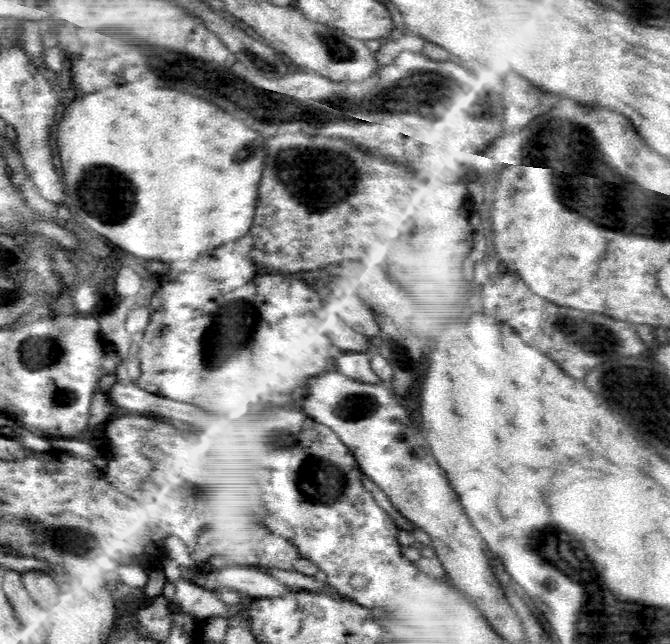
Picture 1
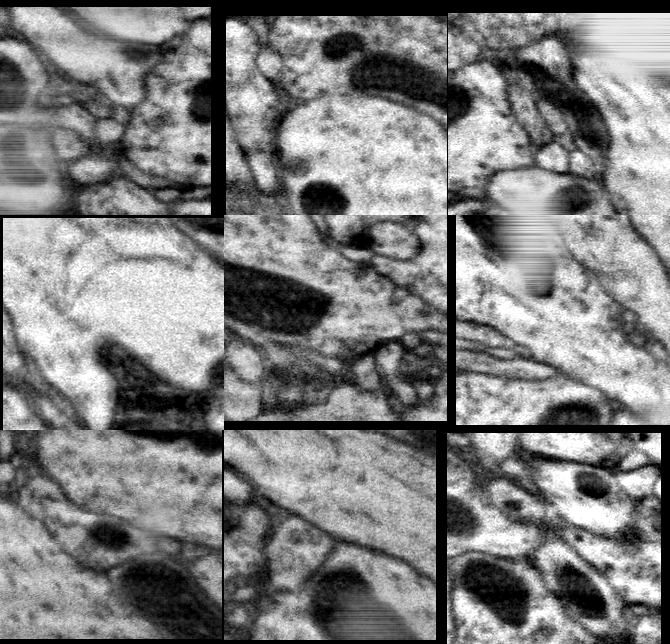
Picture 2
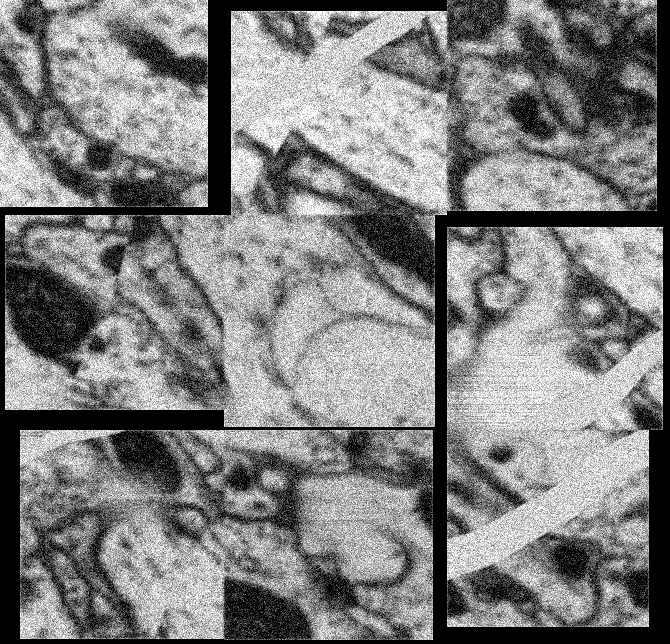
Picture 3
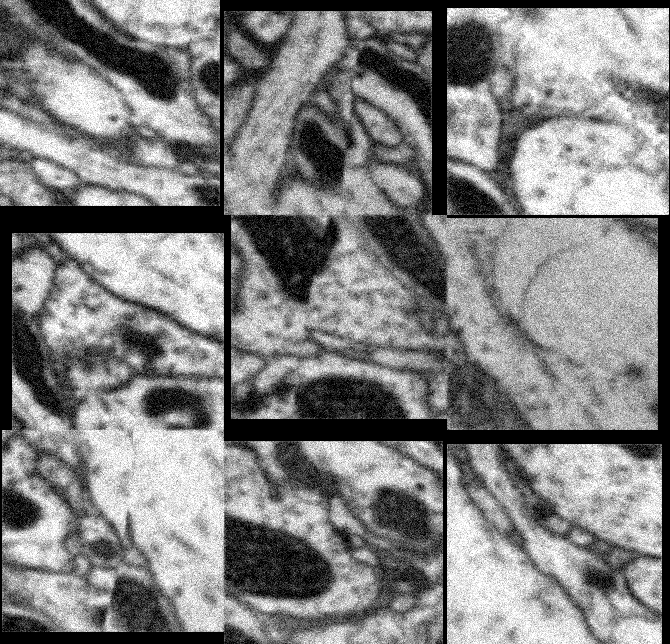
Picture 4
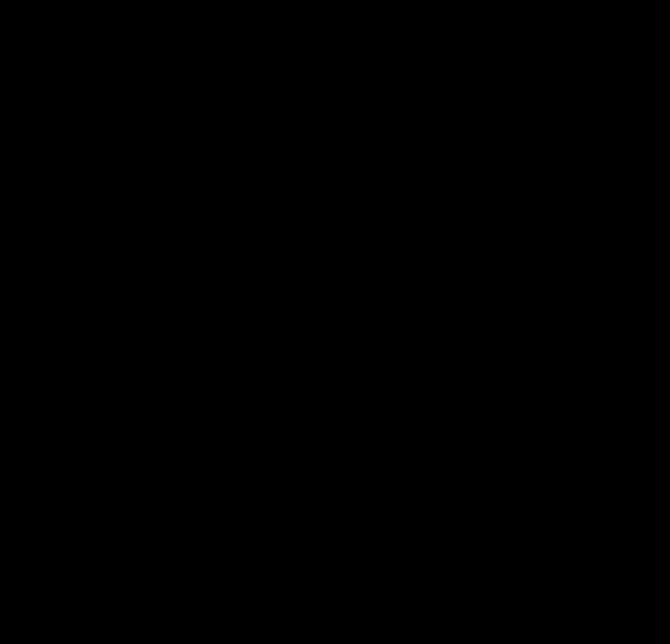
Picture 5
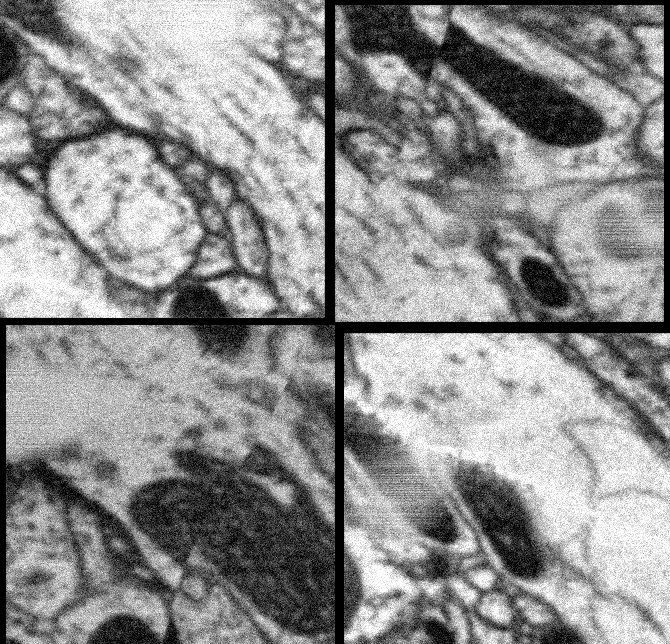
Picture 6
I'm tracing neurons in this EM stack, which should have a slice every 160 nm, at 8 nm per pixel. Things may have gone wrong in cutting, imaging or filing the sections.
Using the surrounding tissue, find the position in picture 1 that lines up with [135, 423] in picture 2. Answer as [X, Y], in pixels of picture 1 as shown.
[600, 633]

